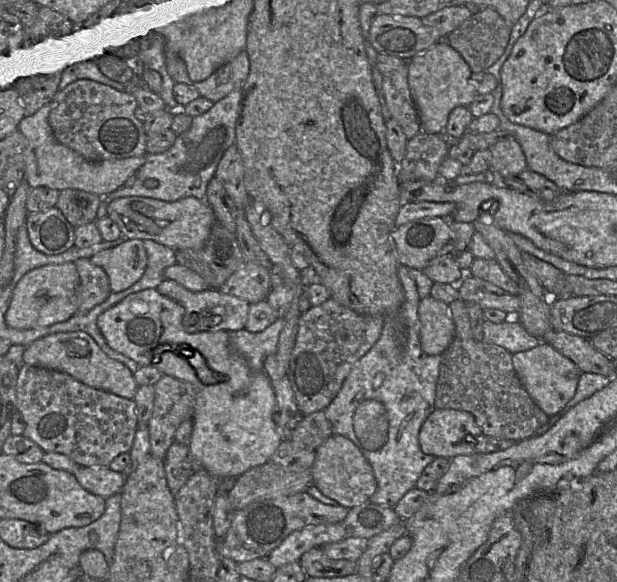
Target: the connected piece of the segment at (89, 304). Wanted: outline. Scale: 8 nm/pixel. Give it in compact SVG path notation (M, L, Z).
M79 258L74 264L80 277L78 285L78 313L85 314L102 304L112 290L106 272L88 258Z

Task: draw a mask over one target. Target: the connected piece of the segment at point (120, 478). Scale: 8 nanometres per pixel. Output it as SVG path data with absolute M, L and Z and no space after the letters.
M98 465L80 466L74 476L85 490L105 500L114 494L120 493L126 481L126 474Z

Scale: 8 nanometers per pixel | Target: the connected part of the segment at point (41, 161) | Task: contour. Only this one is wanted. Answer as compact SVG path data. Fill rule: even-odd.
M48 101L35 113L31 115L24 115L24 117L19 122L19 128L21 129L26 139L26 146L24 150L25 181L30 187L47 186L59 191L63 189L80 189L98 194L100 196L106 196L125 185L128 179L132 175L135 175L135 173L143 165L144 157L90 161L67 146L61 144L56 139L49 123L51 103L52 101Z

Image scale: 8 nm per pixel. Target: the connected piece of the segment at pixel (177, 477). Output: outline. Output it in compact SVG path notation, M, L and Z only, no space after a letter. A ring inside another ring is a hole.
M173 442L163 459L167 485L175 495L192 475L188 462L189 447Z

